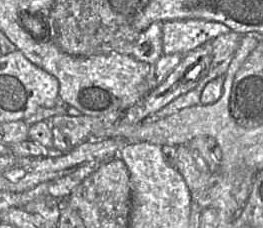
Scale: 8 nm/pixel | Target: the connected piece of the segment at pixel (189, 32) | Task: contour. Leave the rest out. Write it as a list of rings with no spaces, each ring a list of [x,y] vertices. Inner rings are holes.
[[[186,19],[163,22],[163,53],[187,54],[214,38],[232,32],[219,22]]]

